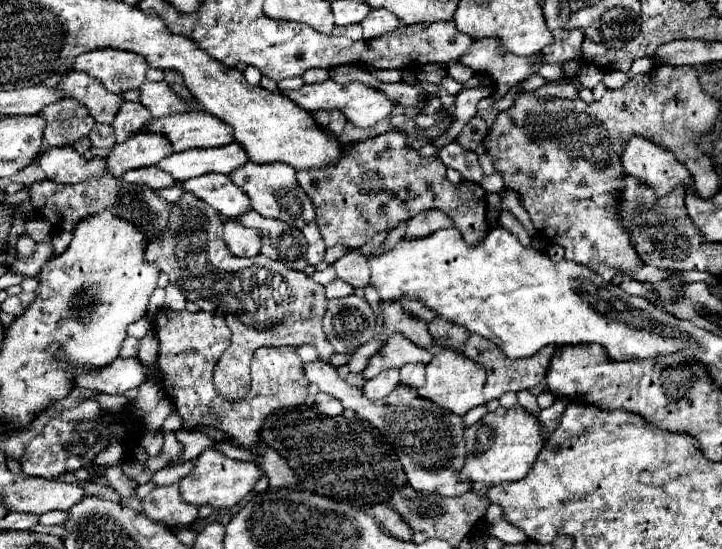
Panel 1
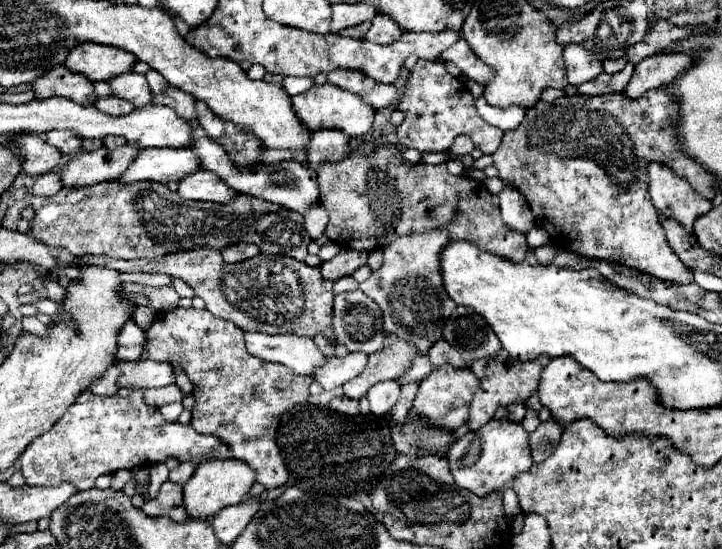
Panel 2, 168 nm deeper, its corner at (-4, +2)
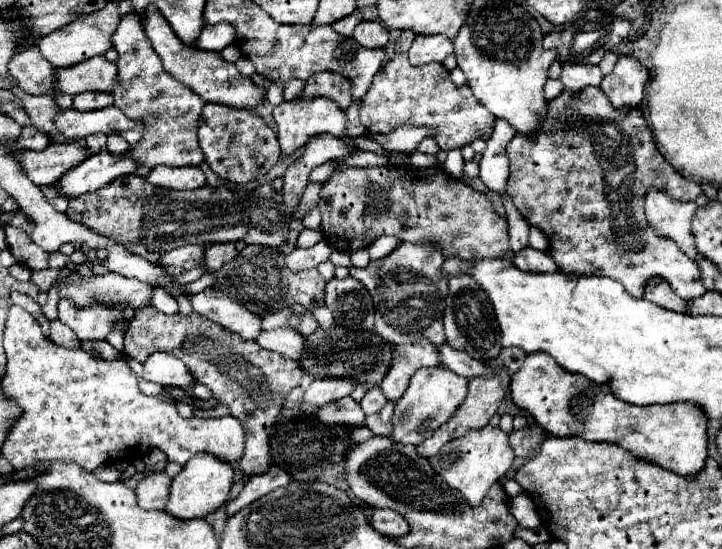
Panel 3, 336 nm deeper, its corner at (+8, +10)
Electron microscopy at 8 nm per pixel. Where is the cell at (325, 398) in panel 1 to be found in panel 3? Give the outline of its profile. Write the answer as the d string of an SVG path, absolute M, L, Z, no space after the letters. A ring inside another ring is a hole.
M342 397L340 401L334 401L330 405L324 405L316 417L324 423L324 425L342 425L348 429L354 427L362 427L364 425L364 411L362 407L352 399L352 397Z

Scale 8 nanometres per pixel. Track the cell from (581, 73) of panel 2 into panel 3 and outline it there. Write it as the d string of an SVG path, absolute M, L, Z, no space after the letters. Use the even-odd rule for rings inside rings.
M566 63L562 65L562 83L568 91L580 93L586 87L600 87L600 81L604 79L602 71L598 65L576 65L576 63Z

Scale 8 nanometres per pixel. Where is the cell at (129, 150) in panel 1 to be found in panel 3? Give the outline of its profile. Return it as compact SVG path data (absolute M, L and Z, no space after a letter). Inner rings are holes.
M52 143L44 151L20 151L16 161L20 171L30 177L36 185L50 185L68 169L76 167L88 157L88 149L82 149L78 143Z

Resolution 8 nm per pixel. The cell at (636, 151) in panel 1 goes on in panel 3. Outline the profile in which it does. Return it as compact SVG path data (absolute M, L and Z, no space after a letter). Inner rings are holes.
M648 189L644 201L646 219L656 231L656 235L676 241L686 255L696 258L698 249L692 237L692 217L698 205L694 201L674 201L666 197L666 193L660 193L656 189Z

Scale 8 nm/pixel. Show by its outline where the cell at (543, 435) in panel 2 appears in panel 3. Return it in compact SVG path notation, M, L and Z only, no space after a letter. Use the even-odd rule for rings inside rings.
M526 427L522 431L512 431L510 435L510 447L514 449L516 457L528 457L534 453L534 449L540 447L546 433L540 427Z

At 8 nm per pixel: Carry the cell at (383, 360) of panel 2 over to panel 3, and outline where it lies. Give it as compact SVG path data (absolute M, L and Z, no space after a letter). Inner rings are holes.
M314 379L312 385L304 391L302 401L310 407L324 407L336 399L342 399L346 395L350 395L354 391L356 383L342 379L342 381L334 381L334 379Z

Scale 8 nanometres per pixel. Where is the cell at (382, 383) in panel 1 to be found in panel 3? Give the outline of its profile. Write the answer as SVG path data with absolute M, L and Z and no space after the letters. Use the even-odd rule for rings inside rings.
M372 387L366 393L366 397L360 401L360 405L362 405L362 409L364 409L366 415L372 415L372 413L378 413L386 405L386 397L382 395L382 391L378 387Z

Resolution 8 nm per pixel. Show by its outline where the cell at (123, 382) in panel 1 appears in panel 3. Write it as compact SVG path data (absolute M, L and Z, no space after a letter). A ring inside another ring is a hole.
M154 353L148 357L144 363L144 379L154 381L160 385L170 385L170 387L180 387L184 391L190 391L196 379L192 377L192 371L184 361L170 353Z

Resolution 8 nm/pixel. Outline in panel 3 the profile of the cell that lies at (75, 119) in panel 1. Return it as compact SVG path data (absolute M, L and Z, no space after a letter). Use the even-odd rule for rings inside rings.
M24 127L22 135L18 139L14 139L14 147L20 149L32 149L32 151L42 151L48 147L48 137L44 133L40 133L36 127Z

